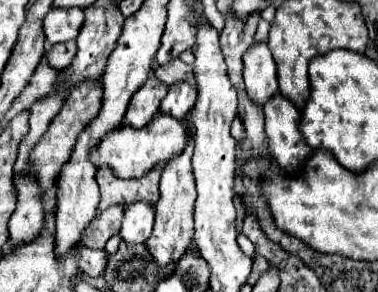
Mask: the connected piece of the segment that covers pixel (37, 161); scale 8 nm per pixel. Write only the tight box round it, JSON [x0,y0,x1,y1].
[29,81,103,191]

